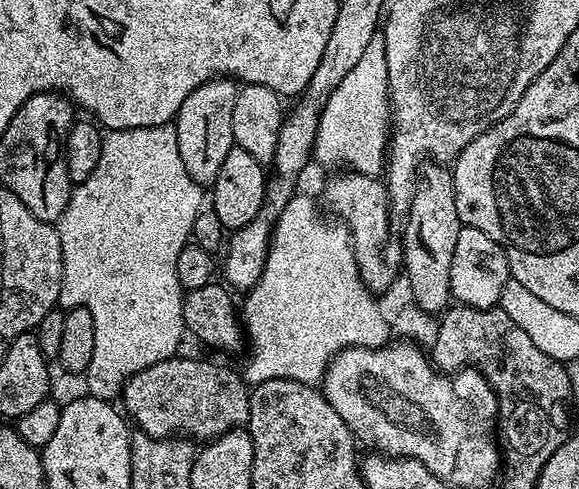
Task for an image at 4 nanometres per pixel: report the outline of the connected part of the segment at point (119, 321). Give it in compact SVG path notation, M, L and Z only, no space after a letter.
M175 125L151 126L150 128L130 128L129 130L109 130L102 140L102 154L98 156L98 166L86 180L75 183L72 195L62 212L58 223L60 243L62 244L62 288L60 289L59 305L64 308L84 306L94 316L94 356L90 356L90 364L86 371L88 378L87 393L91 397L112 402L121 397L128 378L142 368L150 368L150 364L158 364L167 358L177 357L180 341L186 338L184 321L182 320L182 304L184 303L185 289L178 280L178 252L182 252L184 245L192 237L194 220L206 206L205 191L186 172L186 164L182 164L182 155L178 152L178 136Z

